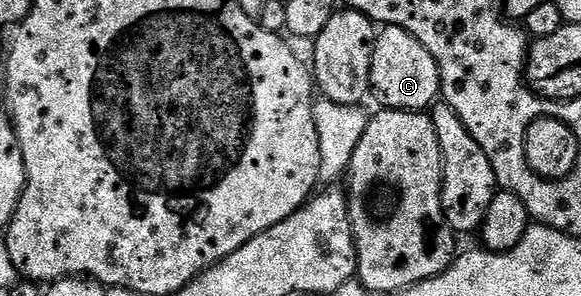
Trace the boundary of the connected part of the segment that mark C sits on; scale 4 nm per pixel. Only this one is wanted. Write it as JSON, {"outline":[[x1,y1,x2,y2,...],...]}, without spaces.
{"outline":[[381,26,376,36,374,53,370,61,370,95,389,111,427,112,441,98,440,70,426,53,426,45,418,41,406,29]]}

